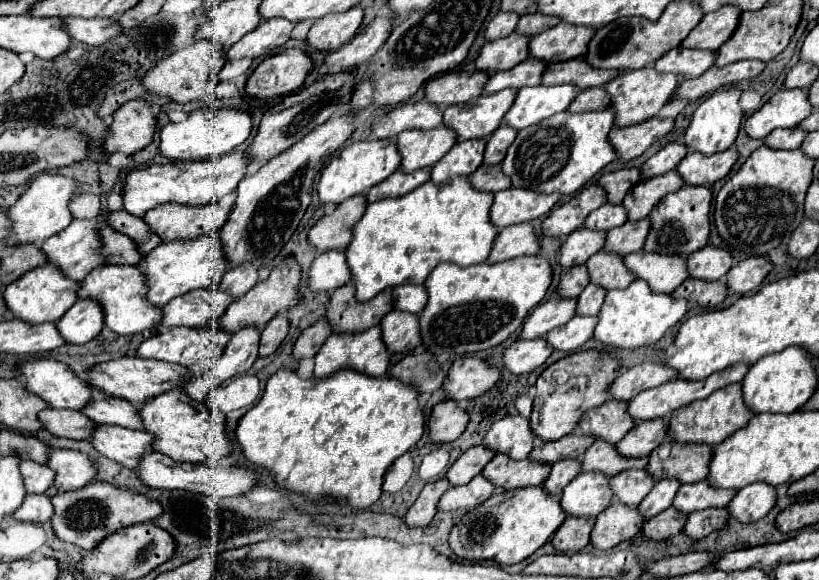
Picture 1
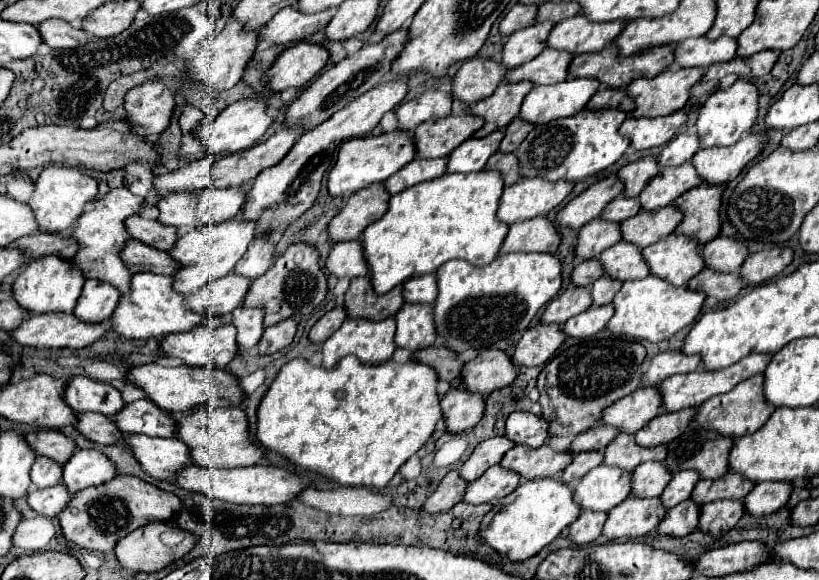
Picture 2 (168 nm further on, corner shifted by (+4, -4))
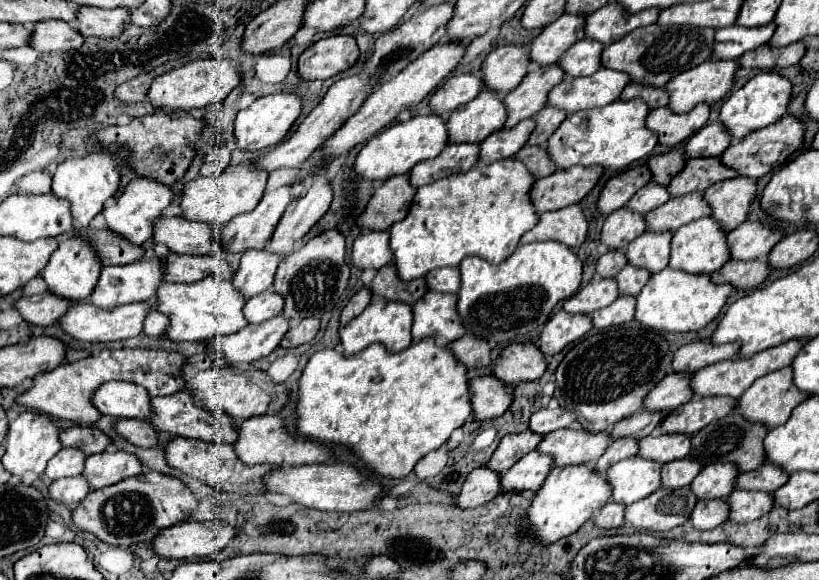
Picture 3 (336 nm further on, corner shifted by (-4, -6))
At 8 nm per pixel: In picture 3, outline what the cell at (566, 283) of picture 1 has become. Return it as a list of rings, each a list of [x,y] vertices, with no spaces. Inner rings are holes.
[[[615,249],[615,251],[609,251],[605,255],[601,255],[597,259],[597,265],[595,265],[595,273],[599,277],[615,277],[623,267],[625,267],[625,253],[621,249]]]

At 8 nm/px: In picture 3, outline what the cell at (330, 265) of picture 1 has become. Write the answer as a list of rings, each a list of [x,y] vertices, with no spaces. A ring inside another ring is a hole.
[[[387,231],[361,233],[353,243],[351,263],[361,271],[381,269],[383,265],[391,263],[391,249],[387,249]]]

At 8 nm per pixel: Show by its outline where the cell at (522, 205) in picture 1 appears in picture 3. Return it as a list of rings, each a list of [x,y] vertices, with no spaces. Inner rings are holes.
[[[567,169],[537,179],[529,191],[535,213],[555,211],[579,203],[603,175],[601,169]]]

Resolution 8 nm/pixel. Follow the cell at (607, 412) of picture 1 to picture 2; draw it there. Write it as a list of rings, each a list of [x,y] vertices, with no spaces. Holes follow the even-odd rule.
[[[657,385],[639,387],[635,393],[607,407],[601,423],[619,427],[623,433],[635,433],[655,415],[659,415],[659,409],[661,409],[661,395]]]

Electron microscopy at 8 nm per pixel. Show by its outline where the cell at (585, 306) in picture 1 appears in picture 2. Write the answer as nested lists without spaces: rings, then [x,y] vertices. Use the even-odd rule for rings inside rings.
[[[603,275],[601,279],[597,279],[593,283],[593,287],[591,287],[595,305],[607,305],[607,303],[611,303],[611,299],[615,297],[615,293],[619,291],[621,285],[623,283],[619,279],[611,279],[609,275]]]

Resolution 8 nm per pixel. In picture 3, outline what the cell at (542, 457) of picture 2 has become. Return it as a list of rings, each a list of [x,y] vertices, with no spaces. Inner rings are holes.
[[[559,429],[543,435],[537,451],[549,455],[555,467],[595,465],[611,441],[609,433],[591,435],[583,429]]]

